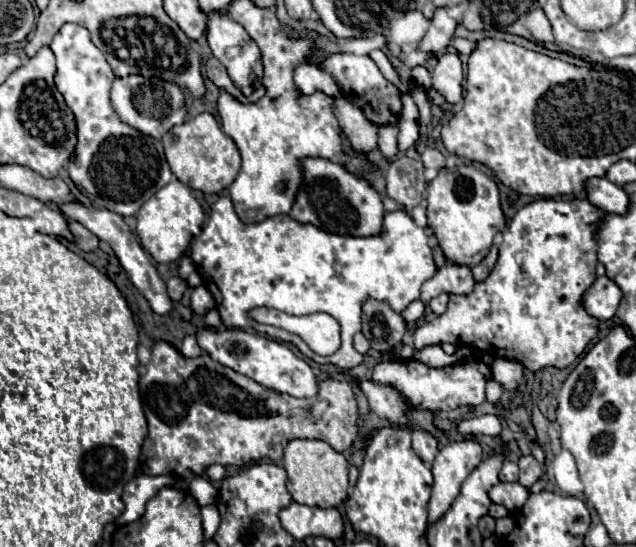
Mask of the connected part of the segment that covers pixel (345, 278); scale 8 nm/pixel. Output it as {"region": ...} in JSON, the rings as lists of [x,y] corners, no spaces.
{"region":[[[220,196],[216,204],[212,204],[208,224],[204,224],[202,236],[198,236],[190,246],[190,258],[198,270],[204,270],[204,286],[210,290],[216,302],[216,310],[226,328],[252,328],[254,318],[250,310],[256,306],[274,306],[286,314],[314,314],[326,312],[334,316],[342,328],[342,346],[332,356],[318,356],[314,352],[302,352],[318,364],[334,364],[340,370],[350,370],[362,364],[362,354],[354,350],[352,338],[360,332],[360,306],[366,298],[386,300],[392,310],[402,312],[412,300],[420,298],[420,286],[432,278],[436,272],[436,264],[432,258],[432,250],[428,246],[428,236],[420,226],[414,224],[408,212],[394,210],[386,212],[384,226],[378,236],[370,238],[352,238],[352,236],[336,236],[316,226],[304,226],[292,220],[288,214],[270,216],[262,222],[244,224],[234,212],[230,196]]]}

